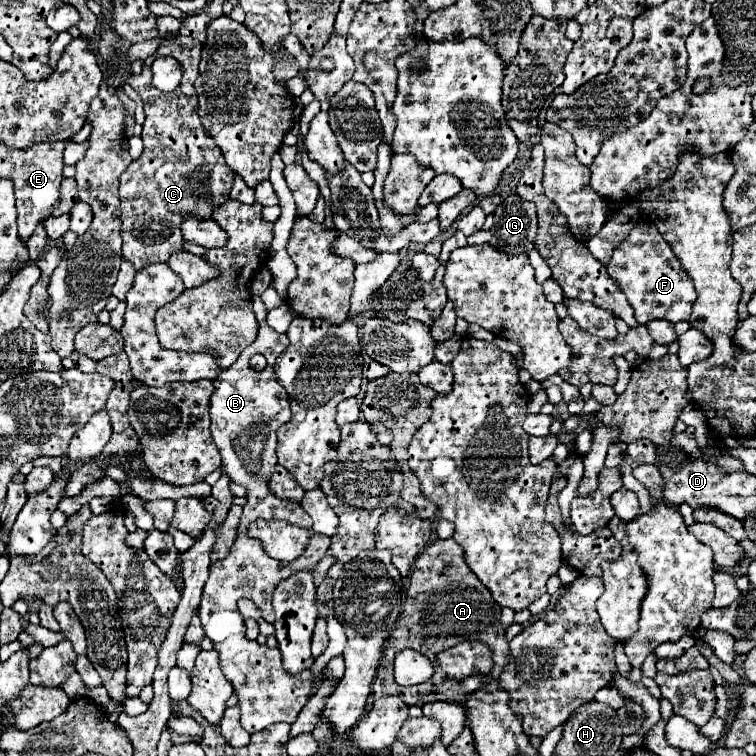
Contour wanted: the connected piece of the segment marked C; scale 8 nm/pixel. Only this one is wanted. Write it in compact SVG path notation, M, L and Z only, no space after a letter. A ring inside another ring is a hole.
M176 36L168 38L162 42L162 46L152 54L150 58L144 60L144 68L140 74L130 74L128 84L140 94L144 102L144 130L142 130L142 140L144 140L144 150L140 158L132 160L132 164L124 170L120 176L120 210L122 210L122 254L124 258L136 268L142 270L150 264L156 262L168 262L168 258L180 250L184 250L184 238L180 232L180 226L184 218L194 216L196 220L208 220L212 216L212 210L228 200L234 172L226 166L224 156L220 148L216 148L216 142L204 132L200 118L196 116L196 90L194 90L194 80L198 76L198 62L200 62L200 52L202 44L194 38L188 36ZM160 56L172 56L180 62L182 66L182 80L180 86L174 92L162 92L154 88L152 84L152 62Z

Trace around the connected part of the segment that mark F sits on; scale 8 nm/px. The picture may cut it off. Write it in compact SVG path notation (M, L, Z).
M636 224L632 232L626 236L626 240L614 250L606 268L612 280L620 284L640 324L646 324L650 320L668 320L672 324L680 320L690 320L694 304L692 280L682 270L680 260L676 258L676 254L666 244L666 240L654 224Z

